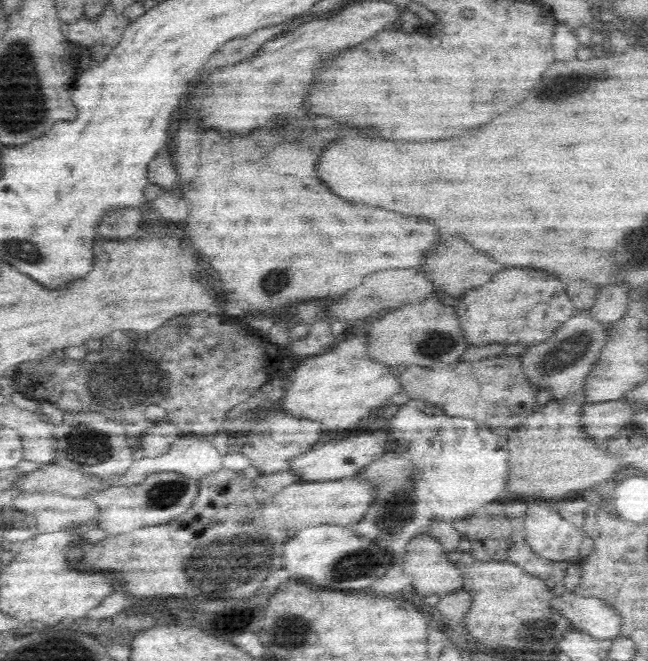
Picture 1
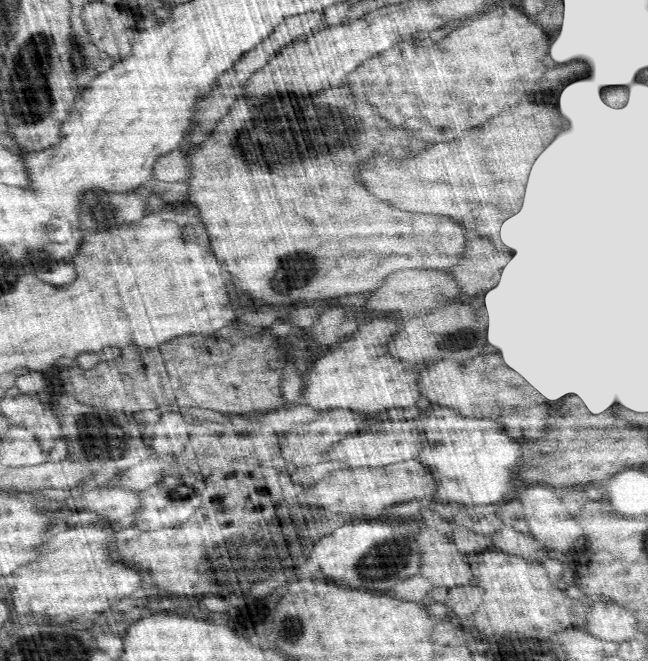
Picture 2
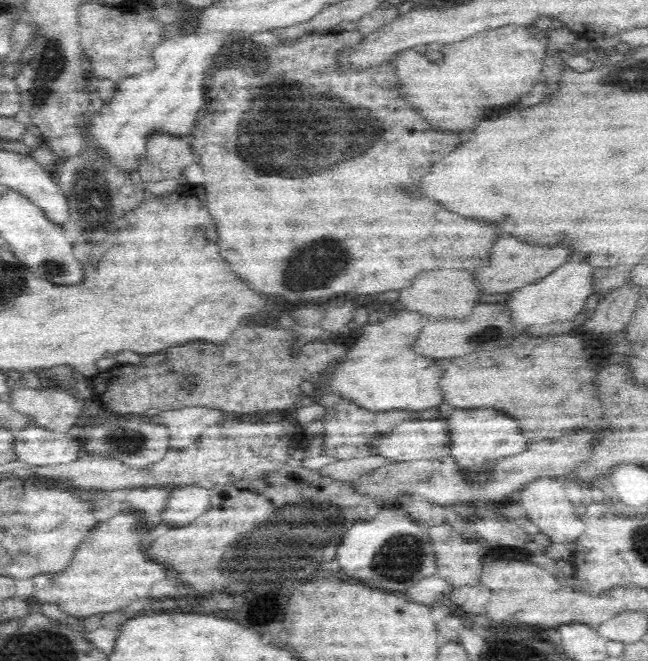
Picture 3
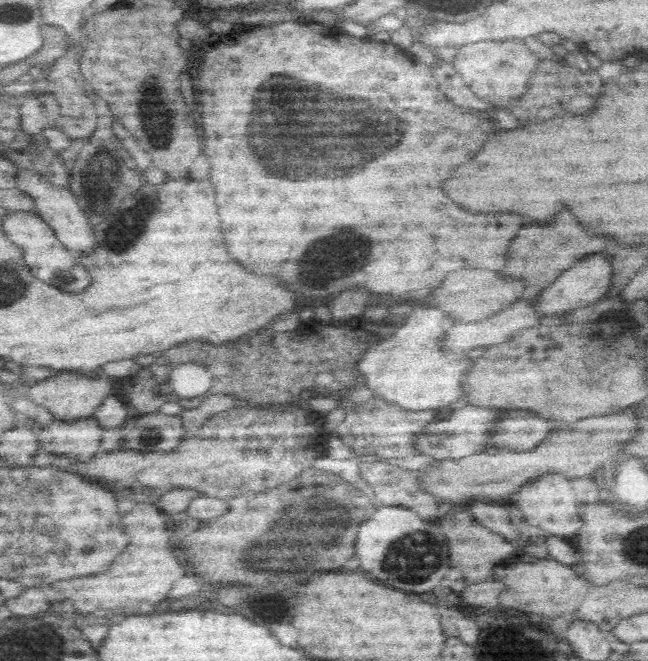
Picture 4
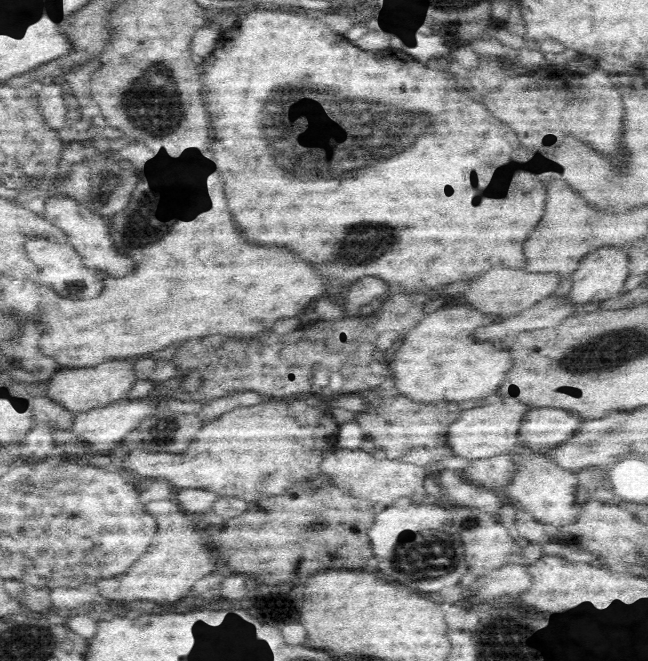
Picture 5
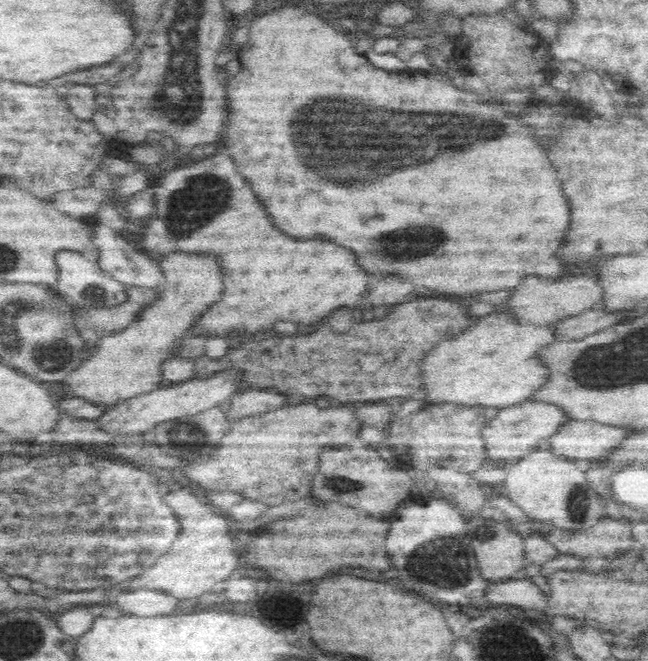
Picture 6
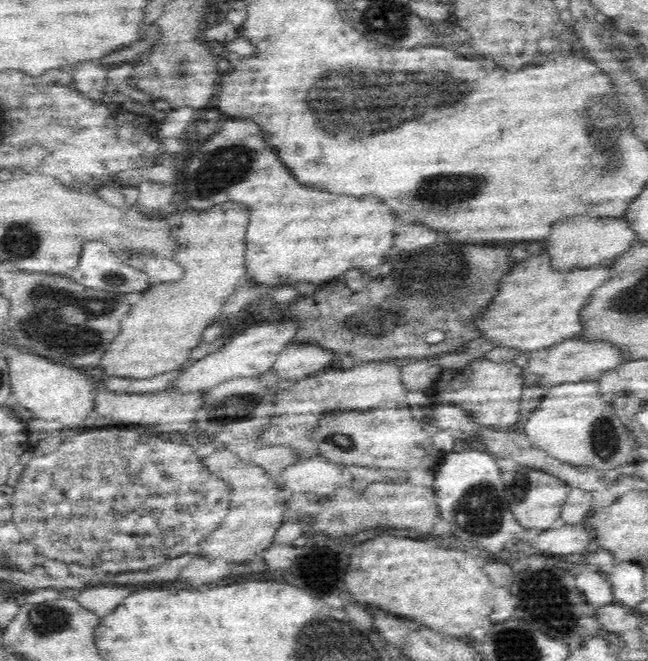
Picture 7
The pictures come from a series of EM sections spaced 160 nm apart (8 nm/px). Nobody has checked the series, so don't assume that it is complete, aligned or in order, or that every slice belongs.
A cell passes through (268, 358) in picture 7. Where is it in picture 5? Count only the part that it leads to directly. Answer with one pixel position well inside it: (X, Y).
(99, 428)

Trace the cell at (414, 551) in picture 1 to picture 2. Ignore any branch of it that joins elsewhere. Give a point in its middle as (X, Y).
(441, 564)

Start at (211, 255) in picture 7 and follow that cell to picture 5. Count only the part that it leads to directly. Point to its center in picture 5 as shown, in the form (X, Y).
(78, 390)

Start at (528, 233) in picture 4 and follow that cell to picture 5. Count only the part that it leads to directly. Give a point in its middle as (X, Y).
(569, 230)

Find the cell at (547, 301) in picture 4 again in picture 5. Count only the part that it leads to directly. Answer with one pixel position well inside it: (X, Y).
(601, 277)

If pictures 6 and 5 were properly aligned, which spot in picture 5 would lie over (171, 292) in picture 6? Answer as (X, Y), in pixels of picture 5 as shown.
(162, 290)

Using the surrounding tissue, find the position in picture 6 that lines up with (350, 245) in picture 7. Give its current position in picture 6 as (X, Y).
(342, 282)

